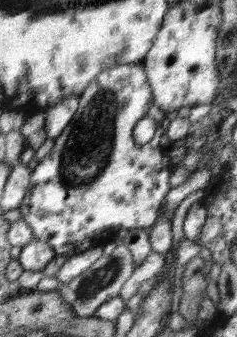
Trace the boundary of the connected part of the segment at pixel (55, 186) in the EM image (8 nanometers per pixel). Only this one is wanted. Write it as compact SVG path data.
M135 62L130 64L121 64L112 67L111 69L104 69L99 76L81 93L79 96L79 103L75 115L71 118L71 121L67 124L67 127L61 132L61 135L54 141L51 151L36 165L30 175L30 188L28 193L22 199L21 205L18 207L21 213L21 219L29 225L33 233L33 238L45 244L50 245L55 252L55 255L66 255L68 258L73 257L76 253L73 253L73 249L89 235L99 235L103 233L105 229L115 229L119 231L121 227L123 229L151 229L156 221L160 219L160 214L164 211L164 199L168 195L171 186L167 183L169 175L165 177L159 177L155 173L159 173L161 169L167 169L171 167L171 163L161 163L161 157L163 157L162 149L159 149L160 143L165 143L164 134L162 130L156 133L156 137L149 143L138 144L132 136L135 124L145 117L145 111L149 111L149 107L153 105L153 95L151 95L151 84L147 78L147 71L144 69L143 62Z

